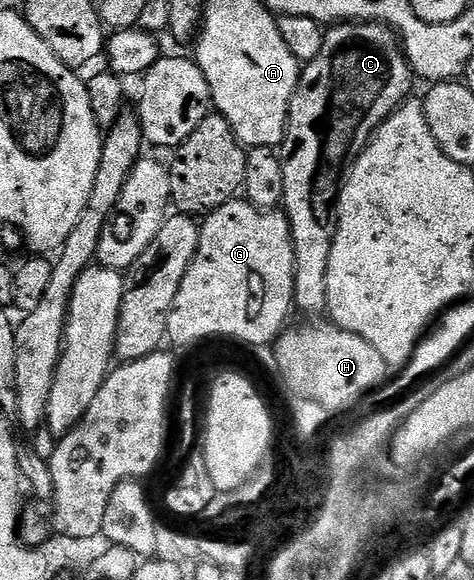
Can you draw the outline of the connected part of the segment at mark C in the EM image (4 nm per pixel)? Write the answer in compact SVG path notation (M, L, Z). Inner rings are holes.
M343 22L325 29L326 37L324 46L320 46L320 54L309 61L301 69L298 85L294 91L294 97L290 103L290 117L286 120L286 138L280 145L280 155L282 157L282 169L284 170L284 194L282 195L282 204L290 229L292 230L292 242L296 250L296 278L294 279L294 307L300 313L302 312L326 312L326 299L328 298L328 254L332 254L332 242L336 234L336 226L339 221L336 219L336 205L338 194L342 191L342 181L350 165L366 149L366 143L372 138L374 131L385 122L389 116L397 110L401 104L406 103L411 95L410 87L416 84L416 77L410 71L410 64L407 62L403 49L396 39L395 33L385 26L375 26L370 22Z

